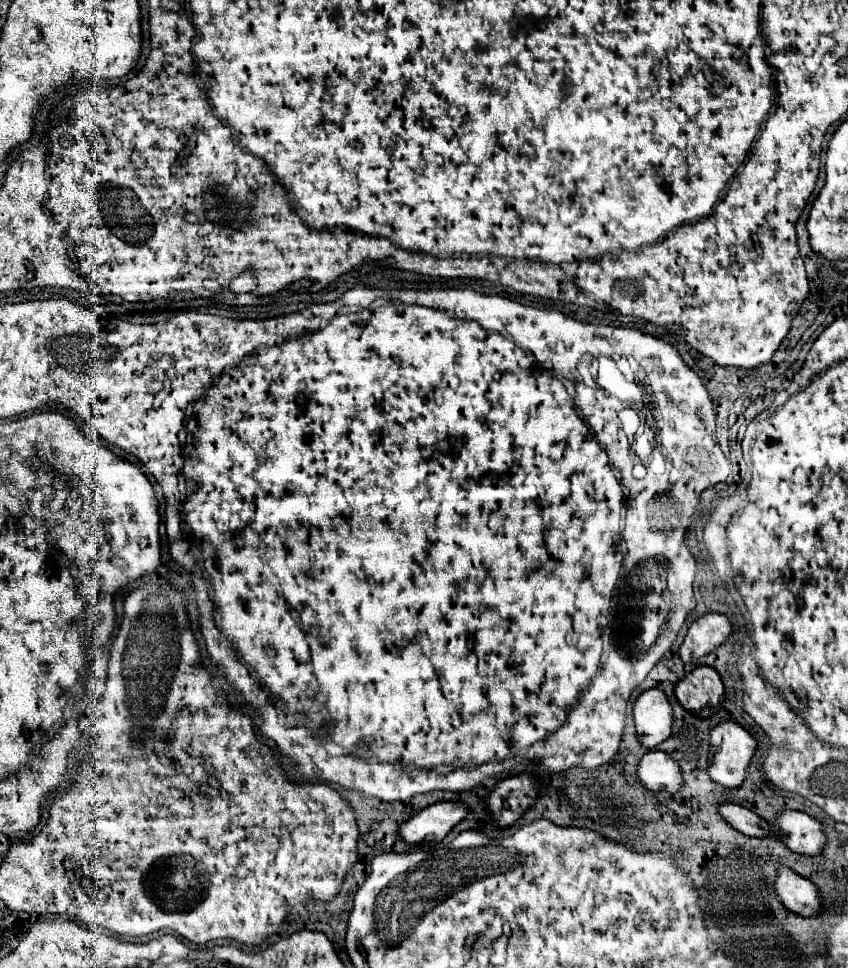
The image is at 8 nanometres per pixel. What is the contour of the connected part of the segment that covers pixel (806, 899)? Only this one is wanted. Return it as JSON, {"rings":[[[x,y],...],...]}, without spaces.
{"rings":[[[783,866],[773,882],[775,894],[779,896],[781,904],[801,916],[813,916],[821,910],[821,898],[815,888],[815,884],[799,874],[795,874],[791,868]]]}

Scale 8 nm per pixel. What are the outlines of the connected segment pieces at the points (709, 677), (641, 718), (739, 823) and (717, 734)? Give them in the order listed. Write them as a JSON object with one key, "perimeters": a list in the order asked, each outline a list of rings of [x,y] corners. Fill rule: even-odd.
{"perimeters":[[[[697,666],[675,684],[679,704],[701,718],[709,718],[719,708],[723,692],[721,676],[709,666]]],[[[659,688],[647,690],[635,700],[633,718],[635,718],[637,738],[649,750],[653,750],[671,734],[673,712],[667,702],[667,696]]],[[[721,802],[717,806],[721,818],[731,824],[735,830],[747,834],[747,836],[769,836],[771,830],[767,826],[767,822],[763,818],[759,818],[757,814],[753,814],[751,810],[739,806],[739,804],[731,804],[731,802]]],[[[721,722],[709,732],[709,778],[721,786],[737,788],[747,776],[747,766],[757,748],[753,736],[737,722]]]]}

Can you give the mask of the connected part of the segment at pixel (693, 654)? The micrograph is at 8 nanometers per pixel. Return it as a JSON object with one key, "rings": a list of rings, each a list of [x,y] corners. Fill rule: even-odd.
{"rings":[[[703,614],[687,630],[685,640],[679,648],[683,662],[695,662],[697,658],[709,654],[731,634],[731,622],[723,614]]]}

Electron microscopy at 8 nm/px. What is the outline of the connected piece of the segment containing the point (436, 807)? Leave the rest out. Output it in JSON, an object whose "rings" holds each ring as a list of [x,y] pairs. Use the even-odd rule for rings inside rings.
{"rings":[[[439,802],[417,812],[399,826],[399,838],[405,844],[421,844],[425,840],[441,842],[449,830],[467,814],[461,802]]]}

